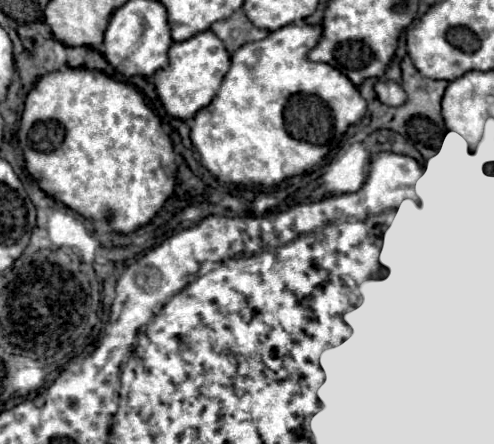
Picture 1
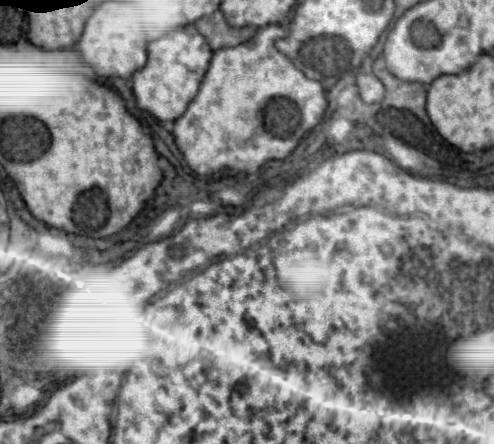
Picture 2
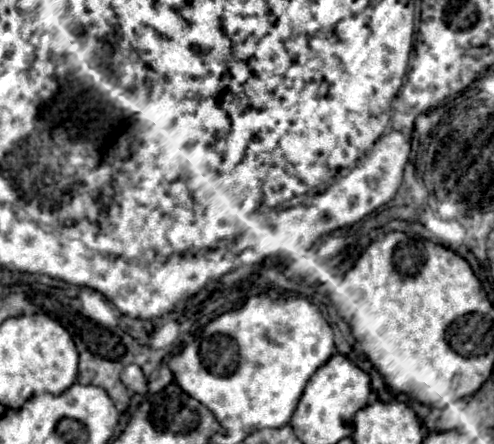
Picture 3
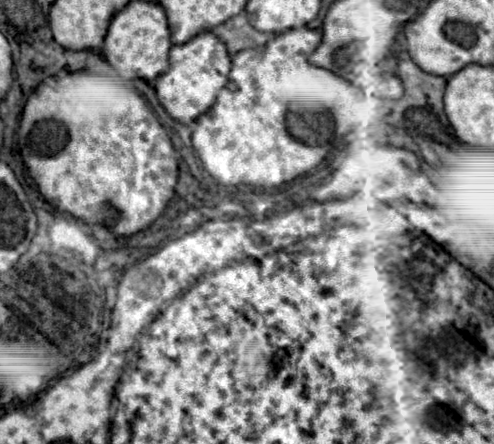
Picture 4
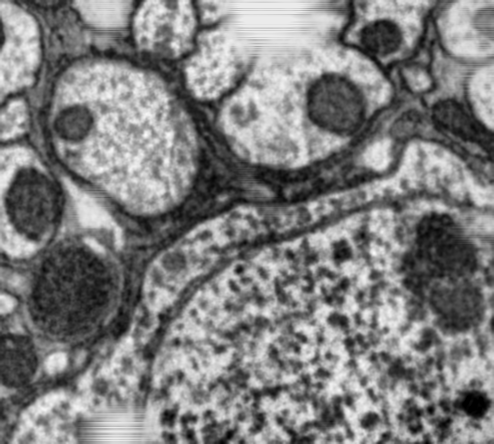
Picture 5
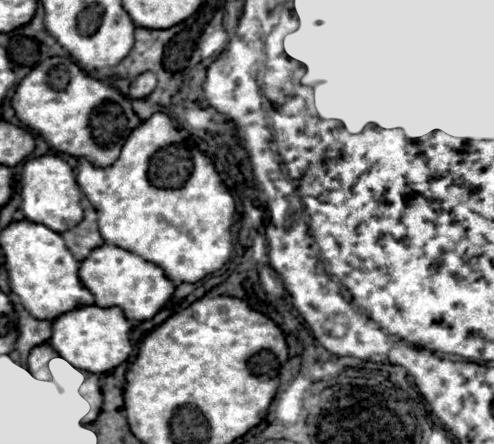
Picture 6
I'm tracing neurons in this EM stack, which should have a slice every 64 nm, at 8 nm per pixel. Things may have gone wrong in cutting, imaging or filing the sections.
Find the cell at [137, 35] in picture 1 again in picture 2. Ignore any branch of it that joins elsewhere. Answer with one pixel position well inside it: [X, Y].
[114, 45]

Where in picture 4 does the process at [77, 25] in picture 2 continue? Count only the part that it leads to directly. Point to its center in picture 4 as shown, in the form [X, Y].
[80, 19]

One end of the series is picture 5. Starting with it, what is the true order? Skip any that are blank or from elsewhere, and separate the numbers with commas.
5, 1, 4, 6, 3, 2

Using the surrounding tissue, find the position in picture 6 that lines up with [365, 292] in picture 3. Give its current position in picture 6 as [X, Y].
[227, 322]

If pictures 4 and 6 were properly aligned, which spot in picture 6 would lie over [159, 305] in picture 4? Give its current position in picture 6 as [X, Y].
[357, 313]

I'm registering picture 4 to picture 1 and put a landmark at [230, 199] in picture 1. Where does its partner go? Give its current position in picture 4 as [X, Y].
[230, 204]

